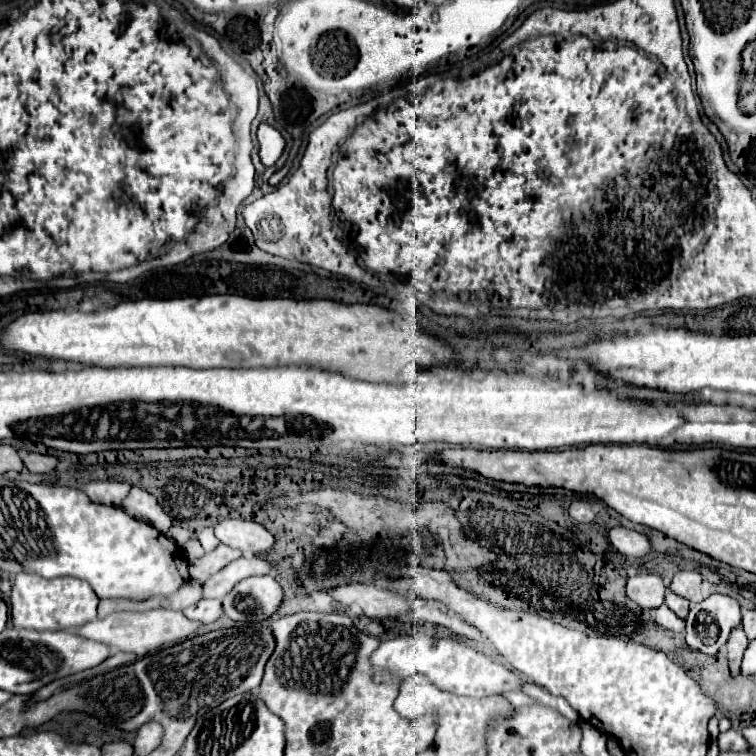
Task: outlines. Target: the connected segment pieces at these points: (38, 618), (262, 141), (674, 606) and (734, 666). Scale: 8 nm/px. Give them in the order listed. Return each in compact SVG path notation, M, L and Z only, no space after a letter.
M21 573L13 579L11 591L11 619L15 627L33 629L33 631L63 631L77 629L95 619L97 613L97 595L89 583L75 577L57 577L43 579L37 575Z
M261 123L257 129L257 143L259 143L259 159L265 167L275 165L285 149L285 139L267 123Z
M667 591L667 595L665 595L665 605L667 605L677 617L681 617L681 619L687 617L687 611L689 611L689 601L687 601L687 599L683 599L683 597Z
M741 627L733 629L733 635L729 637L727 643L727 657L729 657L729 667L733 675L739 675L739 665L743 661L743 653L747 649L747 635L741 631Z

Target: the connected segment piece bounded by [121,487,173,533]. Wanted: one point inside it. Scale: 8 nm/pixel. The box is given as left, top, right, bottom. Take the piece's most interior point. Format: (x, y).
(142, 505)

